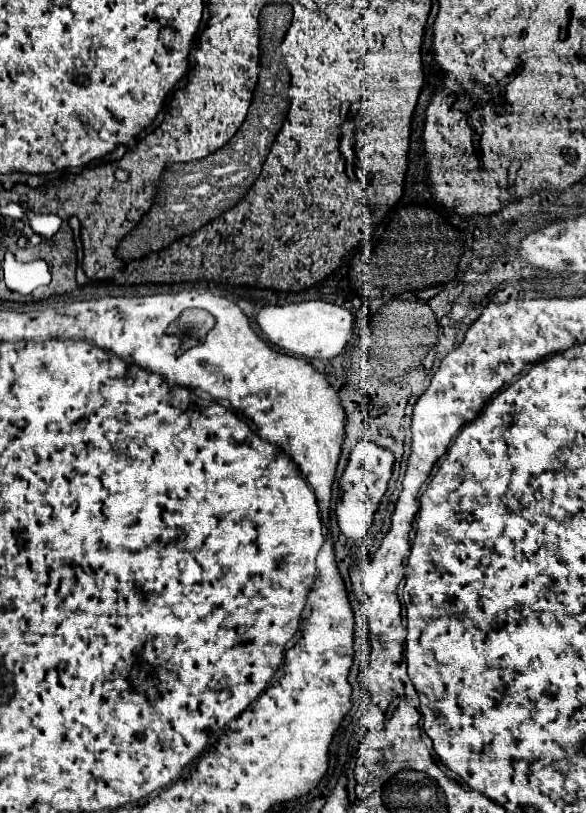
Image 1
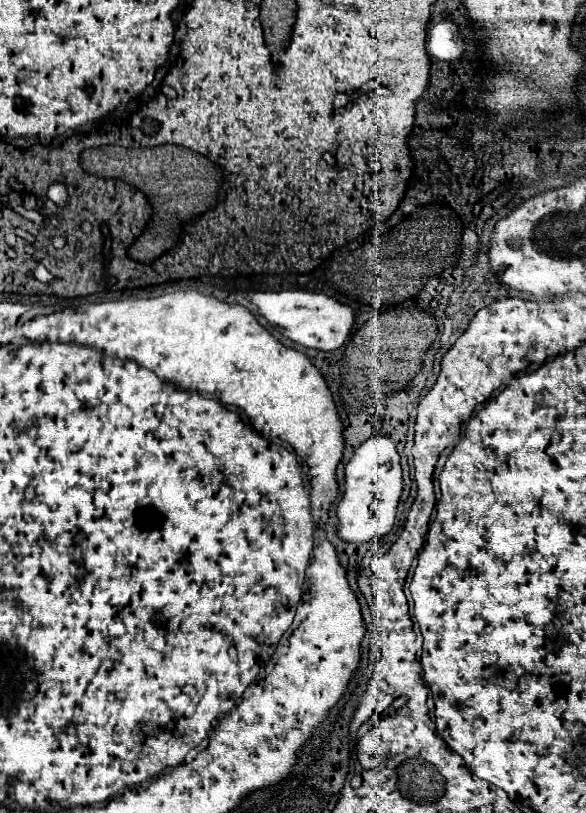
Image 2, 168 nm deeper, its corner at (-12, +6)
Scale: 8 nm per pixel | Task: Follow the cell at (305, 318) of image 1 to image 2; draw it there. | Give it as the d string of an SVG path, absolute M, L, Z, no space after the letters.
M264 291L264 293L250 295L250 299L260 309L260 313L268 319L268 323L278 327L284 337L310 349L320 349L320 351L340 349L354 325L354 309L324 293Z

